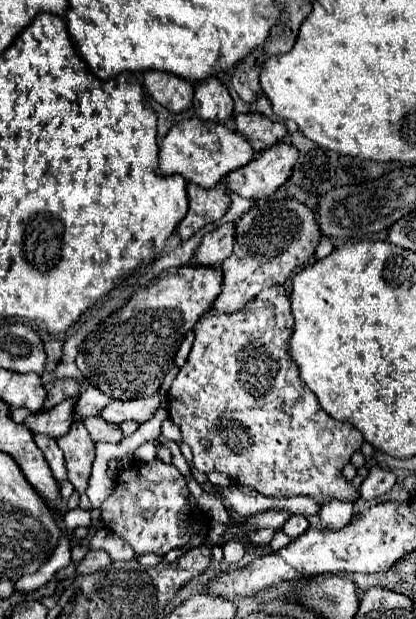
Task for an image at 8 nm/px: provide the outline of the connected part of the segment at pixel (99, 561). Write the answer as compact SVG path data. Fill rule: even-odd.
M91 549L91 551L85 555L85 559L79 563L77 573L83 573L83 575L95 573L95 571L107 567L109 563L111 563L111 557L109 557L105 551L95 551L95 549Z

